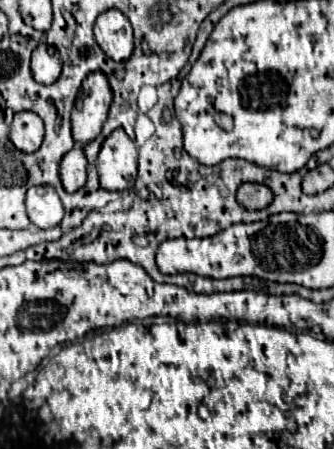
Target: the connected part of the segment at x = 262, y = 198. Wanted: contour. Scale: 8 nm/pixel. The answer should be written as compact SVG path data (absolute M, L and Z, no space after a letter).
M243 183L237 191L237 201L249 211L257 211L257 209L265 209L267 205L271 205L273 193L267 185Z

